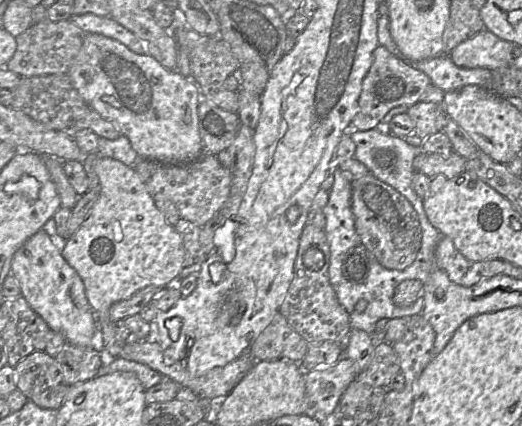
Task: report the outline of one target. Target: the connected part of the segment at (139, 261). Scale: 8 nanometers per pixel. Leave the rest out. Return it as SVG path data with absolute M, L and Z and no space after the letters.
M99 156L95 164L95 171L99 178L99 187L100 187L100 197L98 201L94 204L94 206L88 213L88 216L84 220L84 222L80 225L80 227L75 232L75 234L65 241L58 241L58 242L60 243L61 254L63 258L72 268L75 269L75 271L83 280L87 299L92 309L95 312L95 317L97 321L97 331L96 331L94 349L104 354L104 363L105 363L106 359L114 359L118 357L122 350L122 344L124 344L124 342L117 342L117 339L115 337L113 321L111 321L109 317L109 310L111 306L119 301L123 301L131 298L135 293L137 293L138 291L148 286L166 288L168 286L174 285L177 281L180 280L179 276L182 271L183 263L185 260L185 248L184 248L182 236L174 228L174 226L172 226L167 222L164 214L155 205L153 197L147 190L141 177L132 166L128 167L127 165L123 164L118 160L115 160L109 157Z

